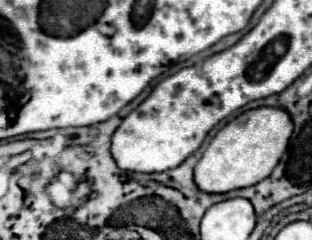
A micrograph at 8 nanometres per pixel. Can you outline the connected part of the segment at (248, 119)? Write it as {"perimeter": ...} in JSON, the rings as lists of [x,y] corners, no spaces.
{"perimeter":[[[255,108],[243,112],[241,116],[225,124],[209,142],[207,150],[195,166],[195,184],[207,194],[225,194],[261,182],[279,164],[289,144],[291,132],[293,122],[285,110]]]}

